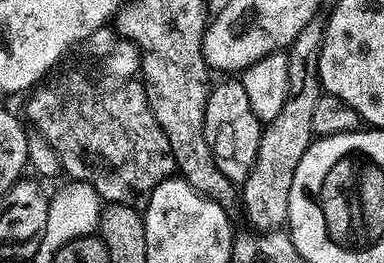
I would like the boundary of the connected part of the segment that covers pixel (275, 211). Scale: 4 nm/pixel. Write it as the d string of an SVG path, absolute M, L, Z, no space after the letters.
M323 19L311 20L302 30L302 34L298 34L298 38L292 43L292 47L287 49L288 83L290 85L288 100L282 106L278 118L267 121L263 125L260 145L258 146L258 158L254 162L250 175L242 181L244 210L248 214L249 222L256 228L276 228L279 224L281 227L287 221L288 207L290 206L290 182L294 182L294 170L298 166L298 162L302 162L302 154L306 154L306 150L312 145L314 139L312 130L314 102L318 102L318 98L322 94L320 77L316 75L316 71L318 70L320 47L324 41L324 25Z

